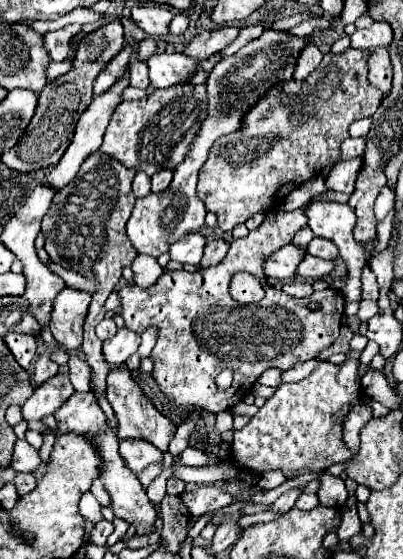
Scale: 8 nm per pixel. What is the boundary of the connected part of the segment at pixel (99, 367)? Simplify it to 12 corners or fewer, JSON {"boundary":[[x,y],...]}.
{"boundary":[[87,157],[41,223],[51,261],[97,281],[81,353],[91,393],[111,367],[95,325],[137,257],[135,171]]}

